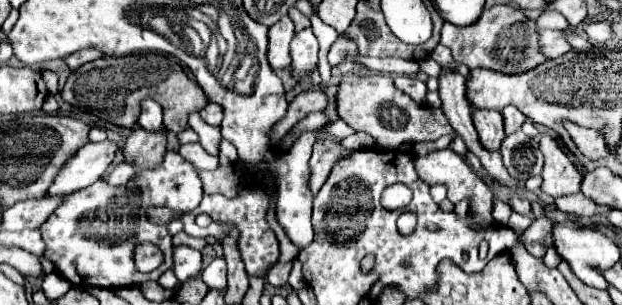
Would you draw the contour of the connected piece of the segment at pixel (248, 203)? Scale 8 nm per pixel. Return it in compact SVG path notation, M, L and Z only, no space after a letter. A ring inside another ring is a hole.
M243 187L243 191L239 191L237 197L233 199L227 199L223 195L205 195L201 205L189 213L173 213L165 207L151 207L147 211L147 215L151 217L153 223L169 223L173 219L181 219L185 223L185 233L193 235L193 237L207 237L207 235L213 235L217 239L219 245L223 245L223 239L229 235L229 227L235 227L239 231L239 237L237 237L237 249L241 251L241 259L245 263L245 269L247 269L247 275L261 275L267 267L275 265L277 263L277 257L279 257L279 243L277 239L271 239L271 229L265 221L265 213L269 209L269 201L267 201L267 195L259 189L259 187ZM199 213L207 213L213 221L209 227L197 227L195 225L195 217Z

